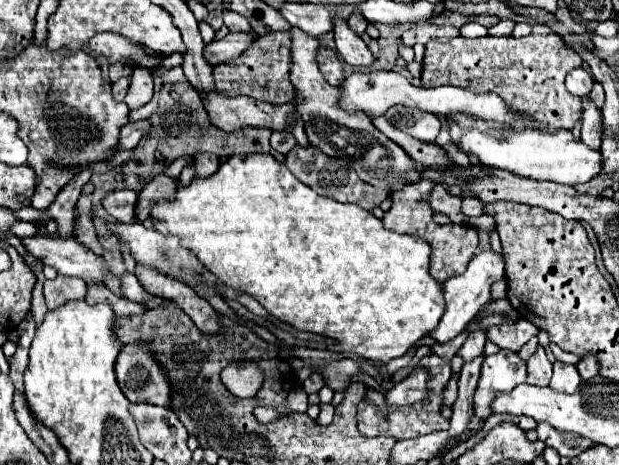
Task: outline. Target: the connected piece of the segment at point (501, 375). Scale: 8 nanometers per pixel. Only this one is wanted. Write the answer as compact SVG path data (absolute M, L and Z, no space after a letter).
M501 349L497 355L485 357L481 367L481 379L473 399L475 419L481 423L491 415L491 399L497 391L511 391L511 387L525 383L527 363L515 351Z

